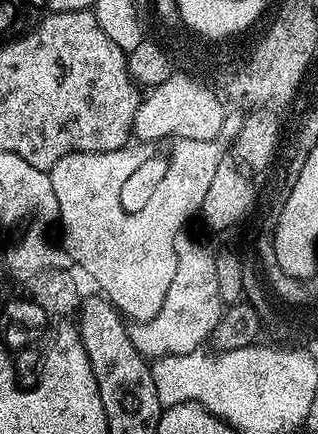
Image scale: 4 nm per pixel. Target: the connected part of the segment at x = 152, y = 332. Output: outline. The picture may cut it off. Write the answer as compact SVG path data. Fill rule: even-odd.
M183 247L179 251L176 278L172 278L172 286L168 286L168 298L164 298L160 314L151 320L135 323L130 328L130 337L138 352L147 358L184 354L194 352L211 339L211 333L224 311L217 292L215 261L215 257L210 257L202 248Z

